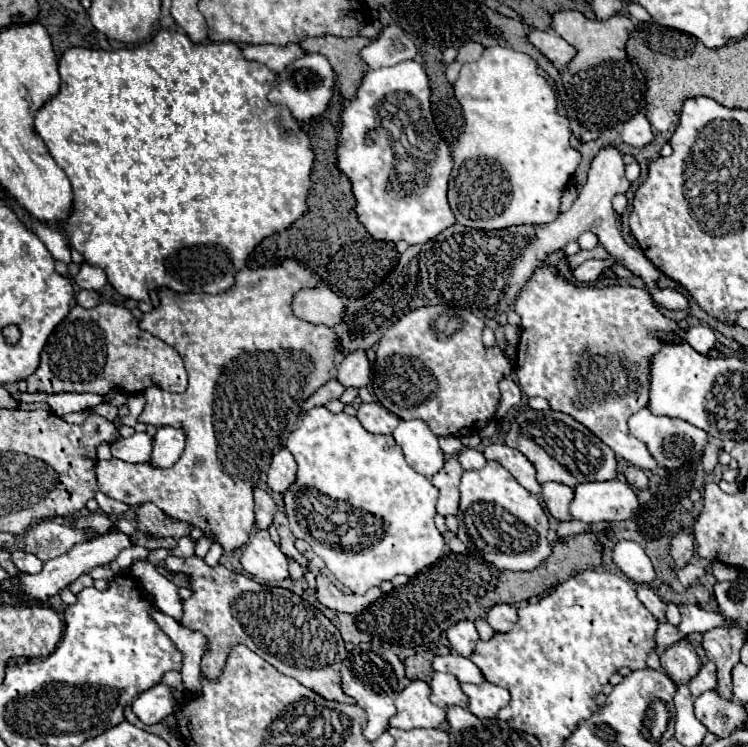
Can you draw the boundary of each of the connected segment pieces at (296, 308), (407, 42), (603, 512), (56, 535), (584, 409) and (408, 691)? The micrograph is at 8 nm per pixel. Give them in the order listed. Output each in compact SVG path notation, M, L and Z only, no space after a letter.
M328 286L304 288L294 294L292 312L296 314L296 318L312 324L336 326L342 320L344 300Z
M396 24L382 28L380 34L360 50L360 58L368 64L370 70L382 66L394 66L404 60L414 60L416 54L418 52L414 42Z
M622 480L610 482L586 482L574 490L570 514L574 520L594 522L616 522L626 520L638 508L638 498L632 486Z
M40 520L26 532L26 552L38 556L42 562L58 558L72 550L72 546L92 540L96 534L74 530L70 526L56 524L54 520Z
M538 268L518 294L514 310L522 318L514 368L522 392L526 396L542 396L550 402L552 410L570 414L628 464L642 470L656 470L658 462L652 458L652 454L648 454L648 446L634 438L626 426L628 418L648 404L650 356L654 356L662 346L654 334L658 330L676 332L674 322L658 312L650 294L630 286L578 288L560 278L554 268Z
M412 680L396 698L396 716L390 718L390 726L400 730L414 728L438 728L446 720L444 708L436 706L428 698L430 686L422 680Z

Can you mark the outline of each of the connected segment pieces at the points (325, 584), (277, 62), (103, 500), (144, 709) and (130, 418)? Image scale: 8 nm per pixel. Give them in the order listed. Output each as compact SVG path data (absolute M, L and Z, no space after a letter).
M316 574L316 588L318 588L316 592L318 602L322 602L326 608L334 612L348 612L348 614L356 614L364 610L380 594L380 590L374 590L374 594L364 594L364 596L344 594L324 574Z
M250 44L242 48L242 54L246 60L260 62L268 66L272 72L282 72L286 64L292 60L304 56L298 44L286 44L286 46L276 46L276 44Z
M102 492L96 494L96 500L98 500L100 510L102 510L104 514L108 514L108 516L120 516L120 514L124 514L124 512L130 508L128 504L118 502L118 500L112 500L112 498L108 498L108 496L102 494Z
M156 684L152 686L152 690L144 690L144 694L138 694L132 700L132 710L134 714L146 724L158 724L164 718L168 718L170 714L174 714L174 698L170 694L170 686L164 684Z
M142 394L130 396L128 402L126 402L126 406L128 406L128 416L116 418L114 424L128 424L128 426L134 426L134 424L138 422L138 414L140 414L142 408L144 408L144 396L142 396Z

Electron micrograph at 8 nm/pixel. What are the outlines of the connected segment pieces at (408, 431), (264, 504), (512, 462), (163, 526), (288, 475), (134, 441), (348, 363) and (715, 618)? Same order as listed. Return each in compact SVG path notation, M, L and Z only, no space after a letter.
M400 420L394 430L394 440L404 452L404 458L410 468L418 474L432 478L444 464L444 454L438 446L438 438L422 420Z
M254 488L254 500L256 500L256 528L268 528L276 512L276 502L270 498L268 492L260 488Z
M490 444L484 448L482 454L486 460L494 460L500 466L504 466L518 480L518 484L522 484L530 494L534 496L540 494L540 484L536 482L536 470L522 452L506 444Z
M146 502L138 508L138 530L148 538L148 536L170 536L170 538L182 538L182 536L190 536L192 526L188 526L188 522L178 522L170 516L166 516L156 504Z
M280 448L278 454L274 454L272 464L268 468L268 486L274 492L284 492L292 482L296 480L296 460L290 454L288 448Z
M144 432L144 434L134 434L130 438L122 438L122 440L114 440L110 444L110 452L114 458L124 460L124 462L132 462L132 464L140 464L140 462L148 462L150 452L152 452L152 438Z
M358 350L358 352L350 352L348 356L344 356L342 364L338 366L336 378L344 388L366 386L370 382L370 362L366 358L366 352Z
M680 604L680 614L682 622L678 626L680 634L686 638L692 632L706 632L718 626L729 625L729 620L725 619L717 612L706 612L700 606L690 606L690 604Z

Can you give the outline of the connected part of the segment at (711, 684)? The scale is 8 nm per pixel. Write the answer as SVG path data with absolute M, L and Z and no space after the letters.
M706 662L700 668L700 672L688 682L688 688L690 688L694 698L706 690L714 690L716 688L716 666L712 662Z

